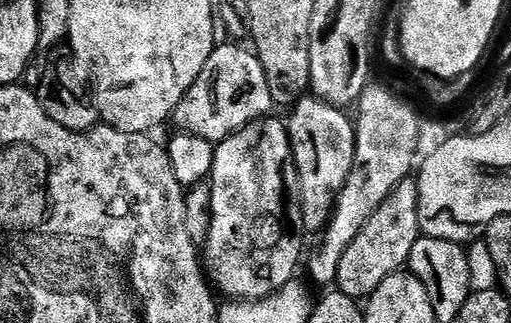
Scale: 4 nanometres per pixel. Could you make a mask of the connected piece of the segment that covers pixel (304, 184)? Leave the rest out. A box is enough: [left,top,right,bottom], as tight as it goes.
[287,97,355,221]

